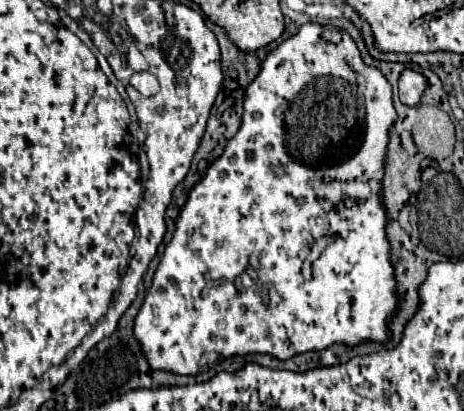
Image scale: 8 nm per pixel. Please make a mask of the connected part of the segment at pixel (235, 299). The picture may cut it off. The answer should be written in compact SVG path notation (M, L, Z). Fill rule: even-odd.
M306 23L300 27L300 31L294 37L290 37L288 41L278 45L278 49L268 53L266 61L262 63L258 77L252 81L252 85L246 91L244 117L242 117L242 125L240 125L238 133L230 139L224 153L210 165L206 177L192 189L190 199L182 207L180 217L176 219L176 233L174 233L172 241L166 245L166 251L164 251L164 255L156 267L156 277L152 279L152 287L150 287L150 291L144 299L144 305L142 305L142 309L136 317L136 323L134 323L134 335L140 341L152 369L164 369L164 371L172 371L178 375L190 375L190 373L198 373L200 359L206 359L212 353L222 355L222 357L236 355L236 353L240 353L240 355L270 353L278 359L290 359L290 357L306 353L306 351L326 349L332 343L358 345L362 341L386 341L388 339L386 323L398 311L398 305L396 305L396 297L394 297L394 285L396 285L394 267L390 263L390 253L388 253L390 243L386 239L388 217L386 217L386 211L382 209L382 203L380 203L382 193L380 193L378 185L380 185L380 179L384 175L388 129L390 129L392 121L396 121L396 109L392 105L392 87L376 67L368 67L362 63L360 51L346 31L342 31L342 41L338 45L326 43L322 39L322 33L324 33L322 25ZM312 177L324 177L328 181L332 181L332 179L340 179L340 181L364 179L372 185L372 199L370 201L354 201L354 203L346 201L346 203L342 203L340 209L334 209L328 201L320 201L320 197L314 193L312 183L310 183ZM324 235L336 235L336 243L328 245L326 253L322 253L322 257L314 263L312 281L306 281L302 277L302 261L310 253L310 249L314 247L314 241L324 237ZM252 255L256 255L256 257L274 255L274 287L278 293L278 303L274 303L274 305L268 303L266 295L262 293L258 283L248 273L248 265L250 265Z

